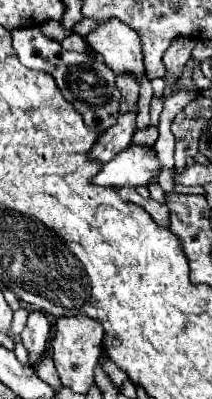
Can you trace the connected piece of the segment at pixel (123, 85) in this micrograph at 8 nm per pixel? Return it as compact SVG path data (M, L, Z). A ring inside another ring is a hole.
M121 74L121 76L115 78L115 84L117 84L117 90L121 92L119 110L121 112L133 110L137 100L139 100L139 82L137 82L137 78L133 78L131 74Z

